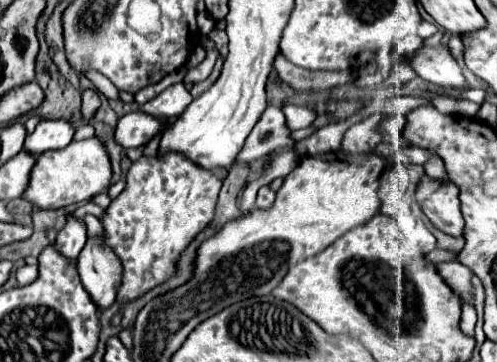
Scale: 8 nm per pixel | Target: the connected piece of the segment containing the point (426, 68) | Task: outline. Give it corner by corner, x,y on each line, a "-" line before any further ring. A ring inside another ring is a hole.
443,45
423,47
423,49
415,51
411,63
419,77
423,77
425,81
429,81
437,87
455,89
455,91
469,89
459,63
449,53
449,49

